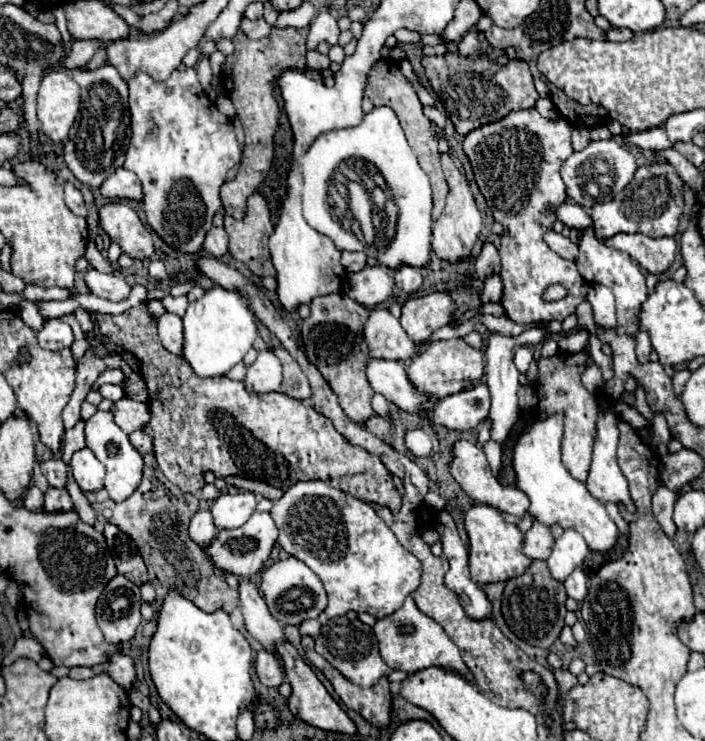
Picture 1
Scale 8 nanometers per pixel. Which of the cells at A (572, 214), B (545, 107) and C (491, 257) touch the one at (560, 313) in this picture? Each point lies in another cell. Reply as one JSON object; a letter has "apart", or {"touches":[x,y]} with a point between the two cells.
{"A":{"touches":[559,207]},"B":{"touches":[542,115]},"C":{"touches":[500,261]}}

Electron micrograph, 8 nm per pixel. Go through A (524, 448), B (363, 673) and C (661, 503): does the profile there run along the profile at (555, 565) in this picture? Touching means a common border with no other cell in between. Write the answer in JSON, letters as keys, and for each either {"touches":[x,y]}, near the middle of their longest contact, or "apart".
{"A":{"touches":[582,537]},"B":"apart","C":"apart"}

